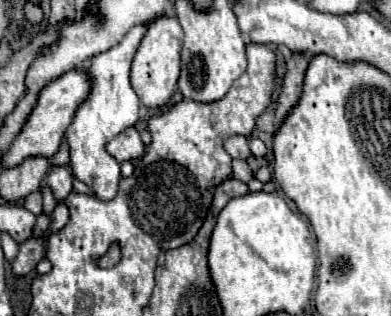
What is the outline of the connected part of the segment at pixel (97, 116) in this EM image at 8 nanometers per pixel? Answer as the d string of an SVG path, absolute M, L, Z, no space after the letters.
M148 20L144 24L130 28L122 42L88 60L86 72L90 76L90 96L76 108L74 120L66 130L66 140L70 144L72 174L78 176L78 180L86 182L100 200L112 200L118 194L118 184L122 178L120 164L106 152L104 146L110 138L134 126L138 120L140 100L130 86L130 64L134 60L138 44L142 42L142 36L146 34L146 28L152 22L154 20Z

